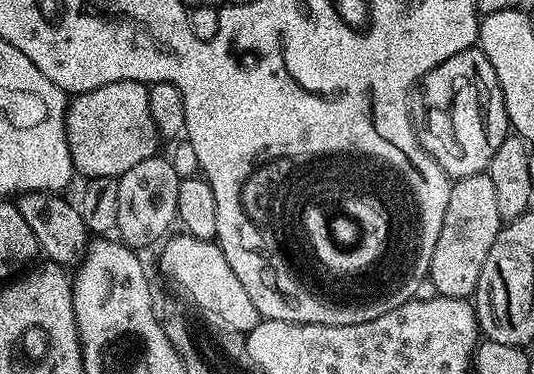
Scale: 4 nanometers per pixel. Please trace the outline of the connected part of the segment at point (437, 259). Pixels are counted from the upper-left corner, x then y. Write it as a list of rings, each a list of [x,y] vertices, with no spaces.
[[[487,172],[452,182],[446,216],[442,216],[442,232],[438,232],[438,244],[434,244],[428,269],[428,277],[439,297],[471,299],[475,295],[482,264],[486,264],[486,256],[490,256],[490,248],[494,248],[501,225],[494,184]]]

